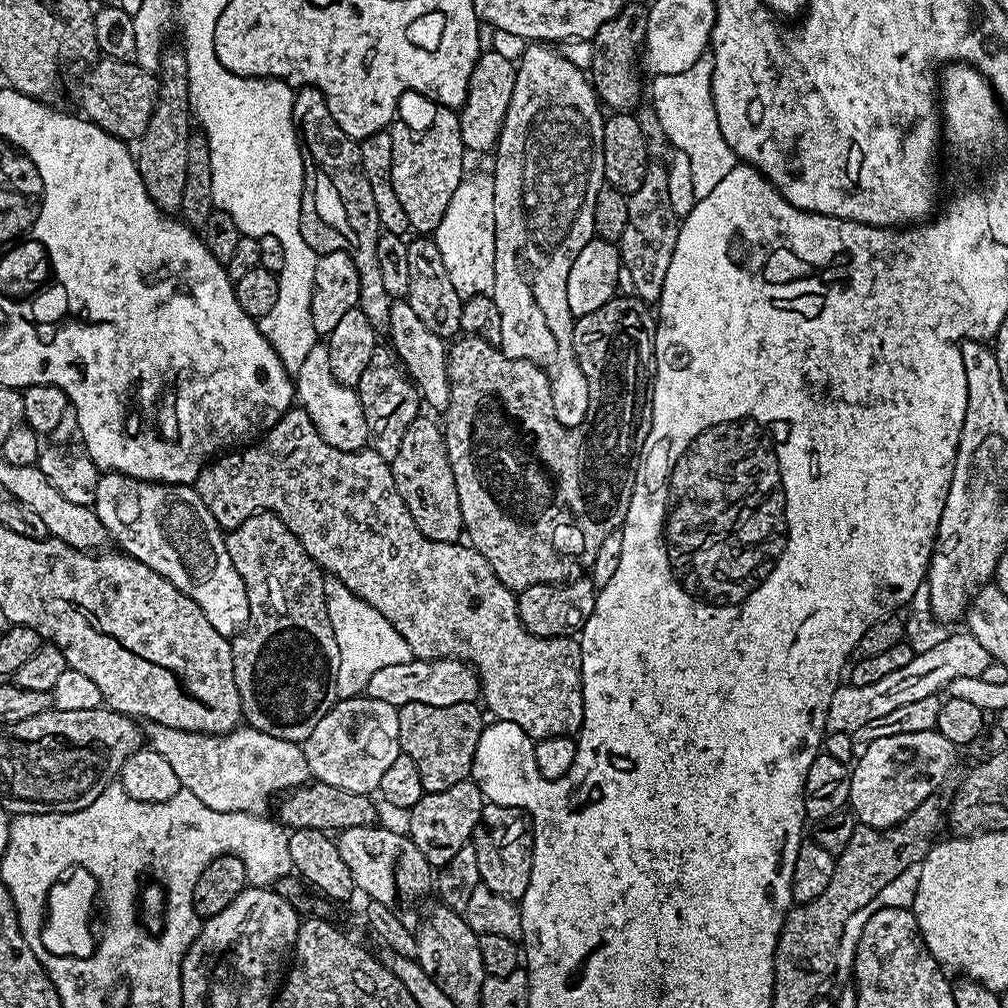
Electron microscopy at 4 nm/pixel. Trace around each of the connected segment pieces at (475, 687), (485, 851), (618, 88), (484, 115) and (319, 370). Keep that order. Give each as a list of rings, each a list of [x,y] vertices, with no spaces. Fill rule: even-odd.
[[[413,658],[398,662],[398,666],[382,666],[382,670],[370,678],[366,694],[378,702],[390,702],[395,708],[410,702],[426,702],[426,706],[458,706],[458,702],[476,702],[481,699],[482,681],[463,660]]]
[[[485,803],[470,843],[478,854],[480,882],[494,890],[494,894],[502,894],[502,898],[513,902],[523,900],[526,886],[530,886],[532,865],[532,821],[527,815],[518,808]]]
[[[632,2],[629,3],[627,8],[621,10],[614,19],[602,25],[590,41],[590,47],[592,47],[592,72],[590,68],[592,87],[596,89],[596,95],[601,105],[613,113],[628,112],[629,110],[635,109],[641,103],[641,73],[638,71],[638,61],[642,56],[642,45],[647,29],[648,8],[645,5],[642,6],[636,4],[636,2]]]
[[[483,51],[476,62],[468,81],[467,98],[459,109],[459,130],[463,144],[469,152],[493,151],[499,143],[500,132],[504,127],[506,110],[513,97],[514,82],[517,81],[516,64],[502,52]]]
[[[318,342],[306,354],[306,362],[294,374],[294,396],[299,407],[303,408],[306,414],[314,422],[318,434],[330,446],[338,450],[356,452],[369,443],[370,433],[368,423],[364,417],[364,411],[360,405],[360,398],[356,388],[348,388],[330,370],[330,354],[327,343]]]

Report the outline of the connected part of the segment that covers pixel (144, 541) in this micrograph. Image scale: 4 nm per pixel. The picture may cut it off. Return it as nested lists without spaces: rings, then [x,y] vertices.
[[[104,472],[95,487],[95,502],[92,507],[98,514],[99,521],[107,529],[109,537],[118,542],[117,547],[125,555],[142,562],[177,586],[178,590],[182,590],[203,610],[214,630],[232,638],[246,625],[249,618],[247,588],[226,550],[224,530],[210,514],[195,487],[157,484],[155,481],[130,479],[119,472]]]

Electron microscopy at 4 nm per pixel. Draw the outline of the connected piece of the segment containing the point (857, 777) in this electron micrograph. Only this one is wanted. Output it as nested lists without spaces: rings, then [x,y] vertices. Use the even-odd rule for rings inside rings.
[[[938,731],[918,734],[890,734],[890,738],[874,738],[870,746],[851,765],[848,804],[857,821],[871,828],[893,828],[912,815],[912,811],[930,794],[941,791],[944,779],[956,760],[957,745]]]

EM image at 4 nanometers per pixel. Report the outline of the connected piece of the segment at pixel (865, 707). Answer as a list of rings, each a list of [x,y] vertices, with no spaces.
[[[961,630],[961,632],[956,632],[953,636],[948,636],[945,640],[937,639],[935,642],[937,644],[932,644],[929,646],[925,652],[917,651],[915,655],[913,655],[912,660],[907,664],[907,666],[902,666],[902,670],[894,670],[894,674],[886,674],[886,678],[882,678],[878,682],[870,682],[870,686],[854,686],[850,682],[845,683],[843,686],[836,688],[834,690],[834,698],[830,698],[830,710],[826,714],[826,729],[828,732],[857,732],[862,726],[866,726],[870,722],[874,722],[874,718],[882,718],[886,714],[890,714],[890,710],[898,710],[898,706],[906,706],[910,702],[919,702],[922,698],[930,698],[931,696],[935,696],[937,694],[943,693],[953,682],[954,678],[962,678],[963,676],[982,676],[983,671],[986,670],[988,664],[990,663],[990,657],[988,655],[988,651],[986,650],[986,646],[982,646],[982,642],[978,642],[978,638],[972,636],[972,633],[967,630]]]

